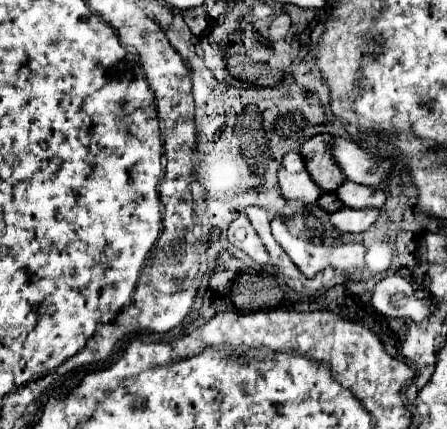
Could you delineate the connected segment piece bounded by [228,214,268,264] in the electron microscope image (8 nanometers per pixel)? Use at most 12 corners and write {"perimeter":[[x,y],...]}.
{"perimeter":[[244,214],[230,224],[228,242],[254,262],[266,264],[268,254]]}

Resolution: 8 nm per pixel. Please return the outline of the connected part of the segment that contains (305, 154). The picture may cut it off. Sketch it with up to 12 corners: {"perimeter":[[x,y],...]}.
{"perimeter":[[318,134],[300,148],[306,170],[322,192],[344,174],[328,154],[332,136]]}

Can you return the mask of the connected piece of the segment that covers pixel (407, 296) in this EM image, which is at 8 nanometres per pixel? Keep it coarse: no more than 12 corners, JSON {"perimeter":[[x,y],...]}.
{"perimeter":[[398,274],[376,284],[372,306],[390,318],[422,322],[430,308]]}

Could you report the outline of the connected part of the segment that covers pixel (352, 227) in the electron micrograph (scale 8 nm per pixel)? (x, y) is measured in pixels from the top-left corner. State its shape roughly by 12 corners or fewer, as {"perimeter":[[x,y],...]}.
{"perimeter":[[342,208],[330,216],[340,232],[364,232],[380,210]]}

